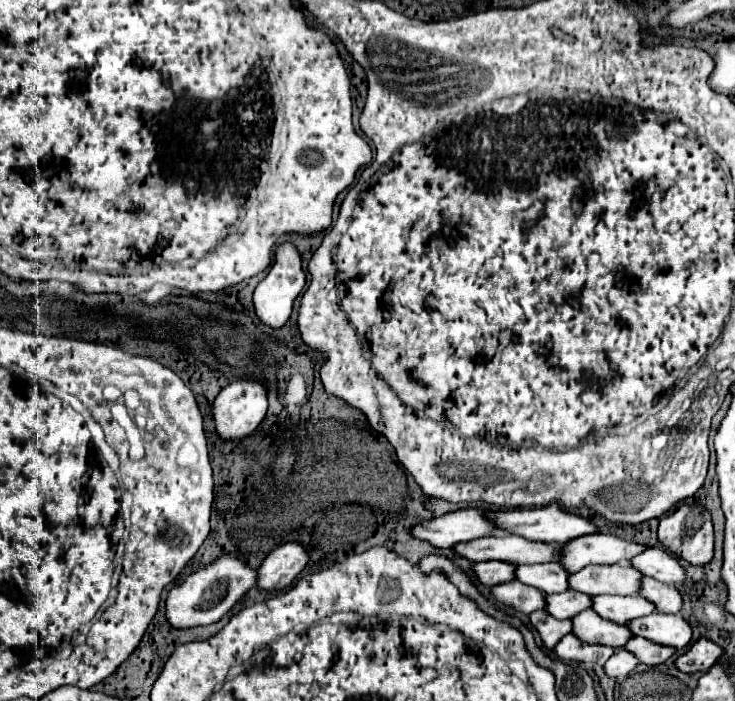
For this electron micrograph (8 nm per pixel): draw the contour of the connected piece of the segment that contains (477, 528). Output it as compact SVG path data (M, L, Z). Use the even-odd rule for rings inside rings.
M465 508L431 520L421 520L411 526L409 534L417 540L429 542L435 548L449 548L455 542L481 538L487 534L501 534L501 530L483 518L483 508Z

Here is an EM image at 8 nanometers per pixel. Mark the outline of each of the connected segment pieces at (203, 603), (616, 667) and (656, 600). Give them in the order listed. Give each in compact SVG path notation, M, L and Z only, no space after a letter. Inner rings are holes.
M223 556L213 564L209 564L207 568L187 576L187 580L177 590L169 590L167 594L165 618L169 626L181 630L181 628L207 626L221 620L233 608L233 604L255 584L255 576L257 572L235 556Z
M615 652L613 658L609 658L609 662L603 664L603 670L609 678L625 678L635 666L639 664L639 660L631 654L631 652Z
M649 576L641 578L641 598L649 598L653 606L657 606L657 612L665 614L677 614L681 608L681 594L675 586L657 582Z

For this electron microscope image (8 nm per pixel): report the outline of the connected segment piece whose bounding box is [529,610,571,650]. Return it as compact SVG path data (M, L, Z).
M537 610L533 614L529 614L529 622L531 626L537 630L537 634L541 636L541 642L545 646L545 650L551 650L565 634L571 632L571 622L569 620L555 620L553 616L549 616L543 610Z

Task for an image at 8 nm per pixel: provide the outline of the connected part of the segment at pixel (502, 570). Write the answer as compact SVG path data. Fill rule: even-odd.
M489 560L489 562L473 562L471 570L481 584L495 586L495 584L501 584L501 582L511 582L515 566L507 564L507 562Z

